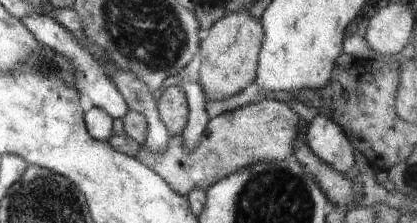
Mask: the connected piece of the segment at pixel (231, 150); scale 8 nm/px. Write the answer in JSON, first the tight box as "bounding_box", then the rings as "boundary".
{"bounding_box":[141,99,301,196],"boundary":[[[276,99],[256,101],[209,119],[205,134],[193,149],[189,149],[182,142],[182,136],[171,137],[168,146],[164,147],[162,152],[146,153],[141,162],[164,182],[167,182],[167,185],[179,195],[186,196],[193,188],[199,188],[206,192],[215,182],[237,173],[251,164],[260,161],[286,160],[293,156],[296,141],[301,134],[298,128],[299,121],[297,112],[286,102],[280,102]]]}

